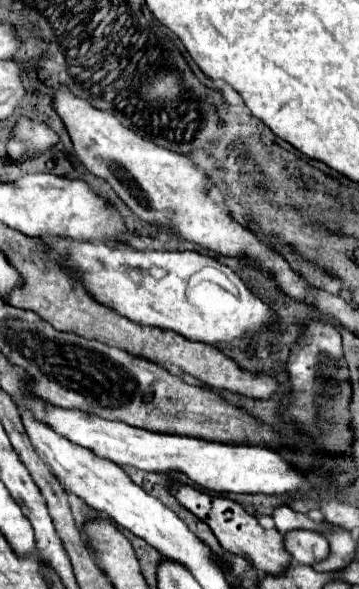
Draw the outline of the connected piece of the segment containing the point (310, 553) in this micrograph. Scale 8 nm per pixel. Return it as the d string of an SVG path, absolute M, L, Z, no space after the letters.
M294 529L284 535L284 549L290 553L290 557L298 563L314 565L322 559L328 557L330 547L328 541L314 531L304 531L304 529Z

